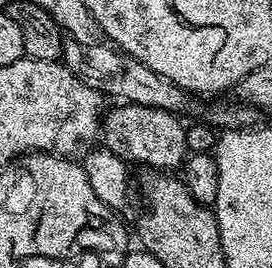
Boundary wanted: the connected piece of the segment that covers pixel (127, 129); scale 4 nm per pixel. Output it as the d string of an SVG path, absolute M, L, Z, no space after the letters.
M113 105L113 108L110 111L108 108L103 115L103 146L124 159L126 164L142 163L140 166L145 169L172 172L180 168L187 158L186 124L177 119L180 118L174 112L147 105Z

